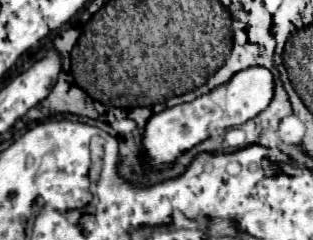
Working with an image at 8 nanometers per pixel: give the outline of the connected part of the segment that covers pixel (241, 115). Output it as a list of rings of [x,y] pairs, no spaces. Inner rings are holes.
[[[263,66],[245,68],[245,70],[237,72],[229,82],[195,98],[193,102],[179,104],[179,106],[173,106],[173,108],[167,108],[167,110],[155,114],[147,122],[145,134],[143,134],[145,156],[151,158],[153,168],[165,170],[171,166],[171,162],[179,154],[183,154],[185,150],[189,150],[189,148],[197,146],[199,142],[203,142],[205,138],[209,138],[209,134],[215,128],[233,128],[233,126],[241,126],[247,120],[255,118],[259,112],[263,112],[269,106],[273,94],[275,94],[275,80],[269,70],[265,70]]]

